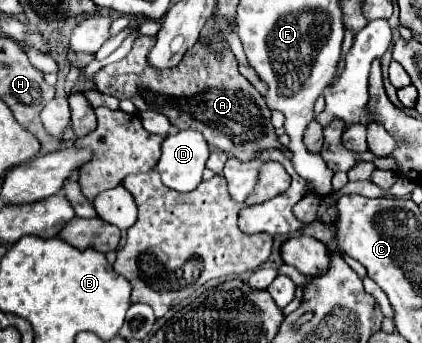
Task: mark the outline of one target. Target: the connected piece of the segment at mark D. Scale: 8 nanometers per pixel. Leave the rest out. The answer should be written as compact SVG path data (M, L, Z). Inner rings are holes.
M178 130L168 134L162 144L162 156L156 164L162 182L178 192L192 192L202 182L210 148L196 130Z

